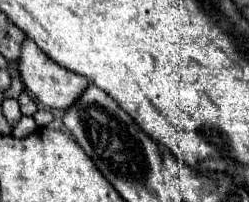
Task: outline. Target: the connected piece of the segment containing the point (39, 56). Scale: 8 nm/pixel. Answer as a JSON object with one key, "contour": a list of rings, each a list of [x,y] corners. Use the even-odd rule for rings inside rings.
{"contour":[[[27,39],[27,43],[23,43],[23,55],[19,59],[19,73],[23,77],[23,83],[27,85],[27,89],[31,93],[35,93],[35,97],[49,109],[59,109],[59,111],[67,111],[87,89],[89,81],[83,75],[77,75],[73,71],[63,69],[61,65],[53,63],[31,39]]]}

